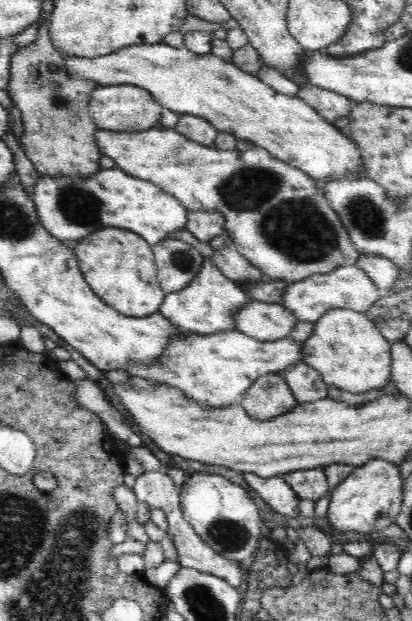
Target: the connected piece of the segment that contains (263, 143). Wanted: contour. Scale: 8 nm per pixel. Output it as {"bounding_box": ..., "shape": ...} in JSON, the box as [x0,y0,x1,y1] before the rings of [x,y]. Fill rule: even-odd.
{"bounding_box":[60,44,365,179],"shape":[[[143,44],[121,48],[105,56],[82,58],[73,54],[60,52],[62,65],[68,76],[77,76],[83,81],[93,81],[97,87],[110,85],[132,85],[149,92],[162,108],[168,108],[179,115],[189,114],[206,120],[215,130],[228,132],[236,140],[245,140],[251,145],[265,149],[271,157],[289,164],[307,173],[313,179],[334,179],[344,177],[351,169],[365,169],[361,165],[361,153],[358,146],[340,133],[339,125],[327,122],[318,112],[305,104],[297,96],[289,97],[273,91],[255,75],[237,69],[230,61],[226,61],[212,53],[197,55],[187,48],[172,48],[167,44]]]}

